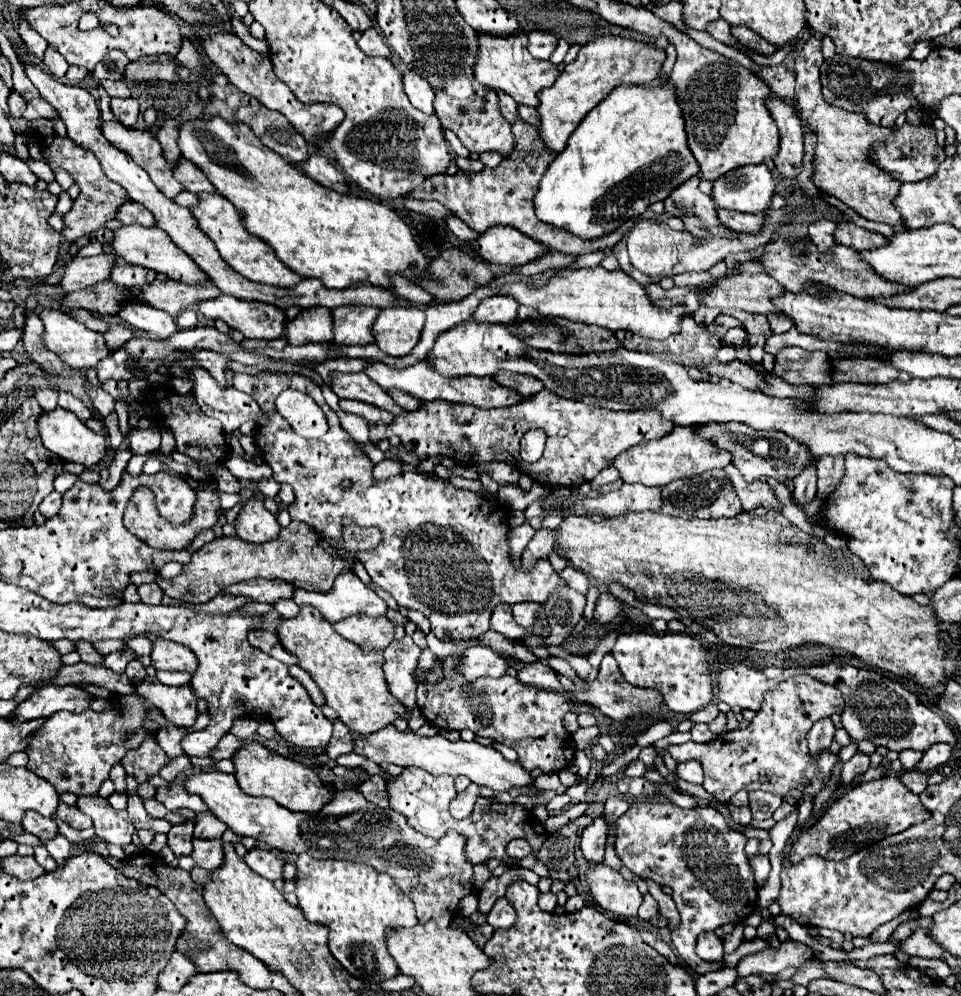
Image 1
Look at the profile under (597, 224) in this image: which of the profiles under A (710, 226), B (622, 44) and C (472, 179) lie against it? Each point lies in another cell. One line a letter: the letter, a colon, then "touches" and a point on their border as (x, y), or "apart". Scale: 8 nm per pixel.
A: touches (678, 186)
B: touches (598, 103)
C: touches (553, 225)

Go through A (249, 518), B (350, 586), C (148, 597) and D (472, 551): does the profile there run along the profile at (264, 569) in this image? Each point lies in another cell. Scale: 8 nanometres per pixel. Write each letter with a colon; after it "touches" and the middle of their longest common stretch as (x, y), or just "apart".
A: touches (261, 543)
B: touches (326, 590)
C: touches (159, 586)
D: touches (316, 530)

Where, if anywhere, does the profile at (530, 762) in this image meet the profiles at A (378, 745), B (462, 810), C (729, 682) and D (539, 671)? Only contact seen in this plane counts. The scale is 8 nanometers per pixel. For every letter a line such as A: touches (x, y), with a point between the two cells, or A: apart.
A: touches (523, 766)
B: apart
C: apart
D: touches (536, 686)

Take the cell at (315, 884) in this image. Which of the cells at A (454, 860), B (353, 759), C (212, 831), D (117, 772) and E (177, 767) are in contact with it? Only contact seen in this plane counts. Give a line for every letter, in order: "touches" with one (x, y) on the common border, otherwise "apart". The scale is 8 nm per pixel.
A: touches (370, 867)
B: apart
C: apart
D: apart
E: apart

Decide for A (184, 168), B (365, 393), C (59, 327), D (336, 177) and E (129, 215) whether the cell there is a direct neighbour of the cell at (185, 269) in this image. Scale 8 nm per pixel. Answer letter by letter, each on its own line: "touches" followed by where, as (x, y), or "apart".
A: apart
B: apart
C: apart
D: apart
E: touches (139, 224)

